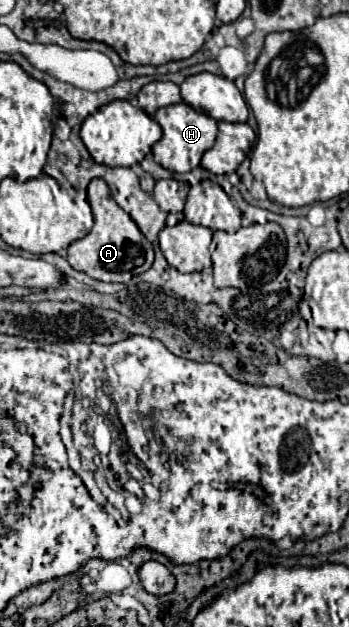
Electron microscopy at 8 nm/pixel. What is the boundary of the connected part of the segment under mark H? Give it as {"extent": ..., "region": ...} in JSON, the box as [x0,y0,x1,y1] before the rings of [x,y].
{"extent":[152,102,216,172],"region":[[[178,102],[178,104],[170,104],[160,108],[154,114],[154,120],[160,124],[162,128],[162,138],[152,146],[152,154],[154,154],[154,162],[164,166],[166,170],[172,172],[190,172],[200,164],[200,158],[206,150],[210,150],[214,146],[216,140],[216,120],[210,118],[204,112],[196,112],[192,106]]]}

